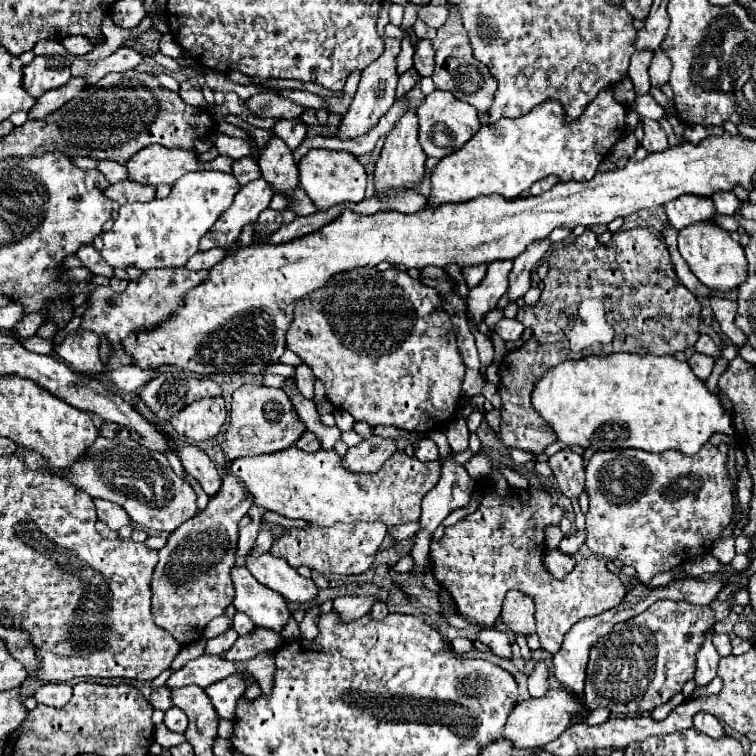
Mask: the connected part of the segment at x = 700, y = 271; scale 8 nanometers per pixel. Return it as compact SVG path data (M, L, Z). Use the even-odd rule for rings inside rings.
M714 220L710 222L694 222L694 226L686 226L678 232L678 250L682 258L688 262L690 270L696 278L714 290L726 292L740 286L746 280L746 256L744 248L730 238L730 232L720 228Z

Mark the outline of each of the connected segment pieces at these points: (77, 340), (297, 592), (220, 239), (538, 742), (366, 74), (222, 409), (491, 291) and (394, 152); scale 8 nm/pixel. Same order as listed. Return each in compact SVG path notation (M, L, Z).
M76 330L66 336L66 340L54 346L58 358L66 362L72 370L88 376L98 376L104 372L104 364L98 356L100 338L88 330Z
M248 552L246 568L260 584L276 590L286 600L308 602L318 592L316 584L310 578L302 578L284 558L274 558L274 554L270 552L260 556L254 556L252 552Z
M258 178L240 188L238 198L234 198L230 210L214 222L214 226L206 232L206 238L200 242L200 250L210 248L226 248L238 240L244 224L254 222L262 210L268 208L274 192L270 190L264 178Z
M556 688L556 690L548 690L546 696L542 698L530 698L524 702L518 702L512 710L512 714L508 716L506 728L504 728L504 738L512 740L512 744L516 748L536 748L536 746L544 746L548 742L552 742L554 738L558 738L564 730L568 730L572 724L584 722L590 716L590 710L584 702L584 698L574 698L574 694L570 694L570 690Z
M386 40L384 44L386 44L384 54L376 62L372 62L366 70L362 70L362 80L360 80L360 86L356 90L356 96L354 96L348 112L342 116L340 126L336 130L336 136L340 140L354 140L358 136L368 134L396 100L396 84L398 84L396 56L400 52L400 40Z
M216 396L216 398L202 398L198 402L192 402L188 406L184 406L178 414L174 414L174 418L170 418L170 426L184 438L200 442L200 440L208 440L214 438L222 424L226 420L226 406L224 406L224 398Z
M496 260L488 264L486 278L468 294L468 318L474 326L484 322L486 314L498 306L498 300L508 290L508 272L512 270L510 260Z
M412 88L408 92L408 100L410 100L410 110L396 122L396 126L392 128L392 132L386 136L386 142L384 142L384 148L382 148L382 154L376 162L376 168L374 168L374 194L376 198L380 200L386 200L388 194L386 190L392 190L392 188L418 188L424 180L424 162L426 162L426 154L424 150L420 148L418 144L418 118L416 118L416 108L422 104L422 98L424 94L420 92L420 88Z

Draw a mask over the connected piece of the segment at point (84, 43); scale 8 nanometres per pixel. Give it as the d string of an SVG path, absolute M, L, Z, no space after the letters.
M70 36L70 38L64 38L62 40L62 46L66 48L68 54L72 56L82 56L82 54L88 54L94 46L90 44L88 38L82 38L82 36Z

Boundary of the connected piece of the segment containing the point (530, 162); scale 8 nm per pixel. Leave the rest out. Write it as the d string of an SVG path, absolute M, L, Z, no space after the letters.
M614 86L598 94L598 98L594 98L594 102L586 106L578 122L566 122L566 110L562 110L562 104L554 100L546 100L542 102L542 106L536 106L526 116L520 116L514 120L500 118L498 124L482 122L478 132L474 134L474 138L470 138L470 142L466 142L466 146L442 158L432 170L432 200L428 200L428 204L440 206L446 202L468 202L480 194L486 194L486 196L500 194L506 200L512 200L512 198L518 198L524 190L528 190L536 180L542 180L550 174L558 176L562 182L590 180L596 174L598 164L604 160L604 156L608 156L610 148L622 136L620 128L624 128L624 134L628 132L626 130L626 106L614 98Z

